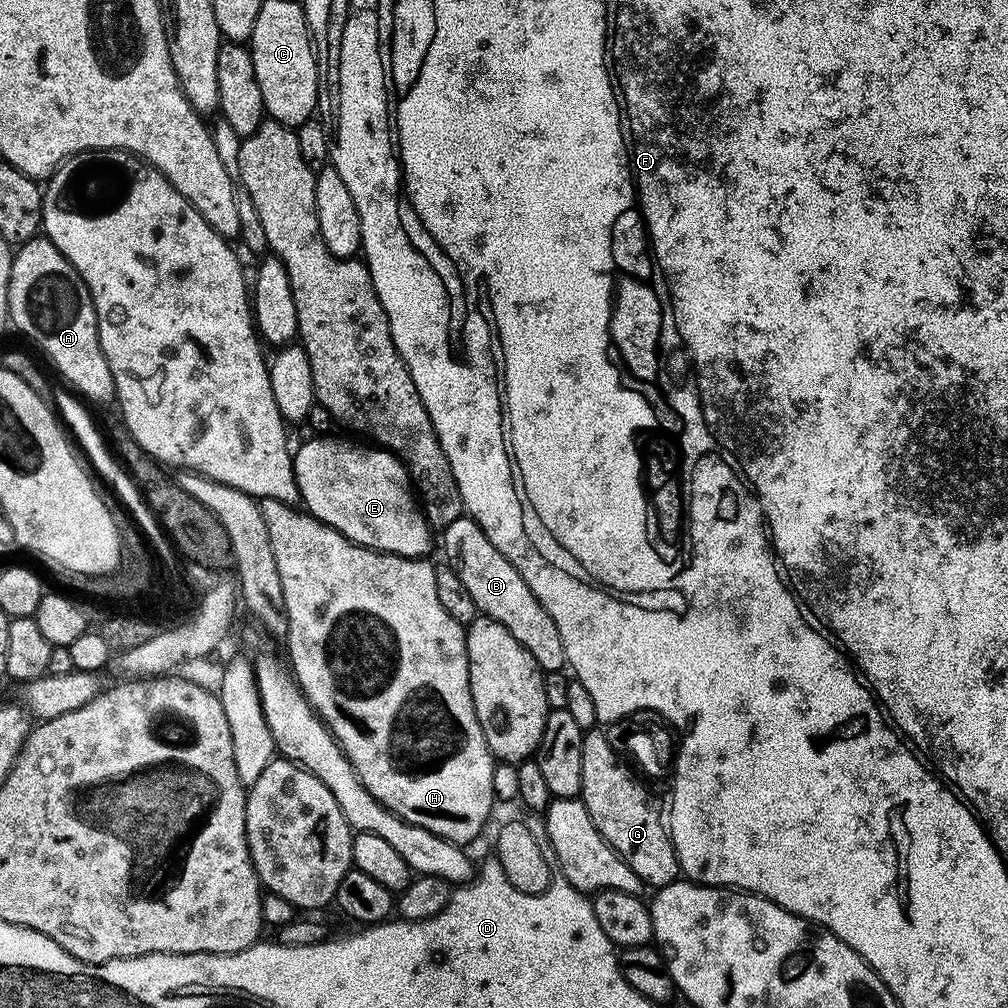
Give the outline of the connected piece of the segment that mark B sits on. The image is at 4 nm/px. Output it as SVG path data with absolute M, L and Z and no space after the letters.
M467 514L458 517L442 531L446 564L456 572L463 586L470 592L477 609L487 619L496 620L534 658L534 662L545 673L565 671L568 659L562 646L562 634L550 614L538 602L538 598L526 586L522 574L486 538L483 530Z

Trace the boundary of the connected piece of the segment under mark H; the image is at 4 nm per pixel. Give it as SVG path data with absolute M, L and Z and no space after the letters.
M265 499L262 504L264 517L266 518L266 530L270 530L270 544L274 546L274 562L278 562L278 575L282 577L282 594L284 595L284 609L288 615L288 634L286 643L288 643L288 656L286 655L287 663L290 665L290 671L300 686L304 697L308 699L312 709L315 710L317 716L328 725L334 739L340 743L340 749L346 754L346 758L354 766L354 770L360 775L361 782L366 786L366 790L370 790L370 794L374 794L374 798L378 802L382 802L394 814L398 814L406 822L410 822L414 826L422 826L426 830L430 830L434 834L438 834L447 840L453 840L455 844L464 846L467 845L467 840L472 840L484 827L488 824L488 819L492 816L492 804L497 803L496 795L494 794L494 770L496 764L492 752L488 748L486 742L486 734L482 734L482 726L478 722L478 714L474 710L474 702L470 694L470 678L468 677L468 642L466 639L465 625L455 621L442 608L441 602L438 602L437 587L435 586L436 569L432 564L424 558L413 558L411 556L395 556L389 552L376 552L373 548L361 548L359 544L350 542L342 534L338 534L338 530L334 530L330 526L326 526L320 520L315 520L313 516L305 514L303 511L298 511L293 505L285 504L283 500Z

